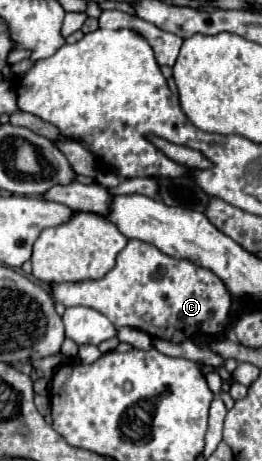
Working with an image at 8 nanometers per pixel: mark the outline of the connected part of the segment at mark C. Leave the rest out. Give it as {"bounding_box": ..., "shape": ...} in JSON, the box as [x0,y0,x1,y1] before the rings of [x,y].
{"bounding_box":[53,239,231,343],"shape":[[[131,239],[117,255],[115,267],[97,281],[53,285],[53,299],[65,307],[85,305],[105,317],[115,327],[135,327],[151,337],[183,343],[195,335],[217,337],[231,319],[231,295],[223,281],[209,269],[187,259],[173,259],[157,247]]]}

